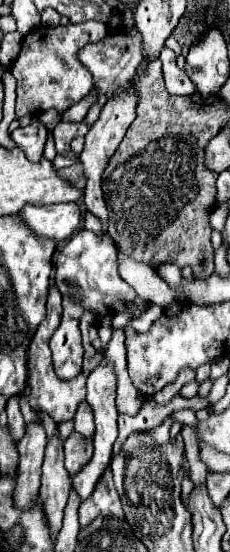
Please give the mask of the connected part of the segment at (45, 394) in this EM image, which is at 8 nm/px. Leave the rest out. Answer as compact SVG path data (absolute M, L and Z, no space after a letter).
M50 307L46 319L40 323L40 327L29 345L27 367L30 397L28 397L28 403L32 409L38 407L38 409L46 411L56 423L64 423L74 417L76 407L86 399L86 377L92 371L92 367L96 367L100 363L100 359L104 357L104 349L102 347L100 349L84 349L84 363L82 363L80 375L76 375L74 379L68 379L68 381L60 381L53 371L52 354L49 347L50 337L58 329L58 325L60 325L60 309Z

